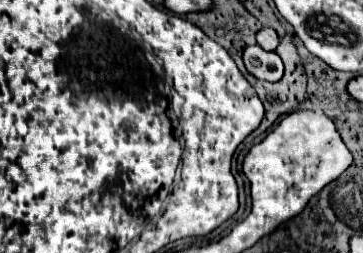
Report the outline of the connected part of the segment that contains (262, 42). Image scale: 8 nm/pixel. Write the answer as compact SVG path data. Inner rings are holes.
M261 28L257 32L257 44L265 50L275 50L277 44L279 44L279 38L277 38L277 32L273 28Z

